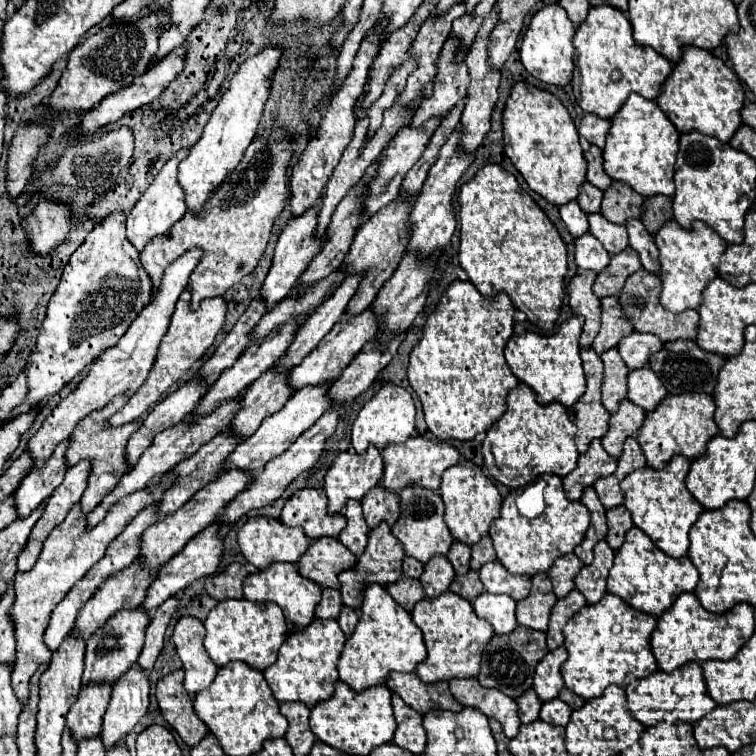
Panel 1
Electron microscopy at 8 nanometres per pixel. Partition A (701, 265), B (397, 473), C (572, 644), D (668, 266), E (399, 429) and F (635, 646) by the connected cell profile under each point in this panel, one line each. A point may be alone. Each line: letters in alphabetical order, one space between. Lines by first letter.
A D
B
C F
E

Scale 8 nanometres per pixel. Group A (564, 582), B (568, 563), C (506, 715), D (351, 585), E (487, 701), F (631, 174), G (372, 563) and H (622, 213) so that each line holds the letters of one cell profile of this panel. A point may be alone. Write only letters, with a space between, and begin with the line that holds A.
A B
C E
D G
F
H

